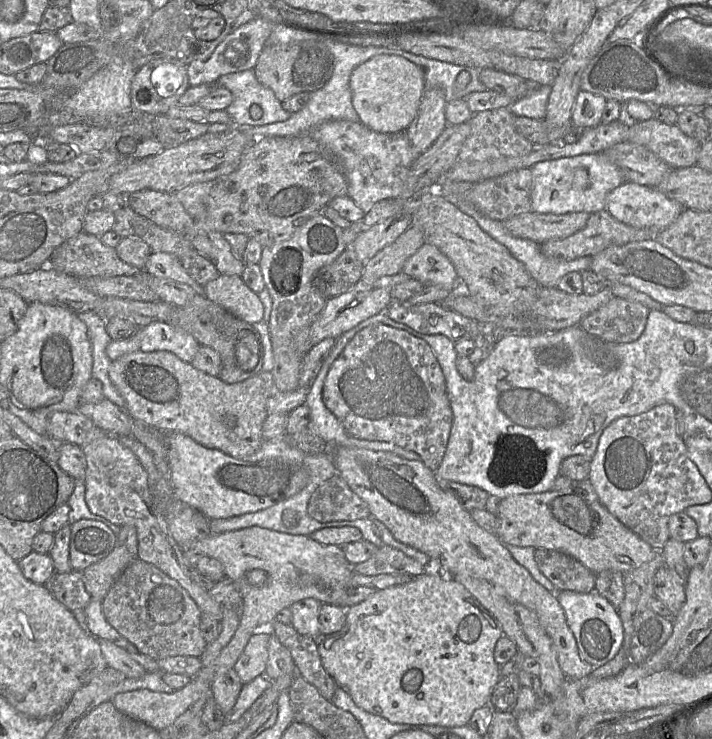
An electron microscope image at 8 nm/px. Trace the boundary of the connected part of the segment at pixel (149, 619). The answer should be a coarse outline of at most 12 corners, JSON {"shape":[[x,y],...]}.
{"shape":[[134,558],[102,601],[107,622],[160,660],[200,657],[202,611]]}

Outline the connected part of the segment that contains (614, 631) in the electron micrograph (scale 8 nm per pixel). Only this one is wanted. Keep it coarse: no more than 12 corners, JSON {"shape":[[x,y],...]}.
{"shape":[[561,591],[582,660],[598,668],[622,647],[617,609],[596,592]]}

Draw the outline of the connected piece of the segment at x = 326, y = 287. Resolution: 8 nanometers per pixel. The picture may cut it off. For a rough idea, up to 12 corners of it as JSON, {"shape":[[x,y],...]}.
{"shape":[[347,247],[317,270],[313,285],[326,299],[360,280],[364,264]]}

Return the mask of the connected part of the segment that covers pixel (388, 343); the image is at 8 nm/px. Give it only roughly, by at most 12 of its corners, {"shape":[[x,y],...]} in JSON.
{"shape":[[362,329],[322,399],[351,436],[433,472],[453,411],[424,340]]}

